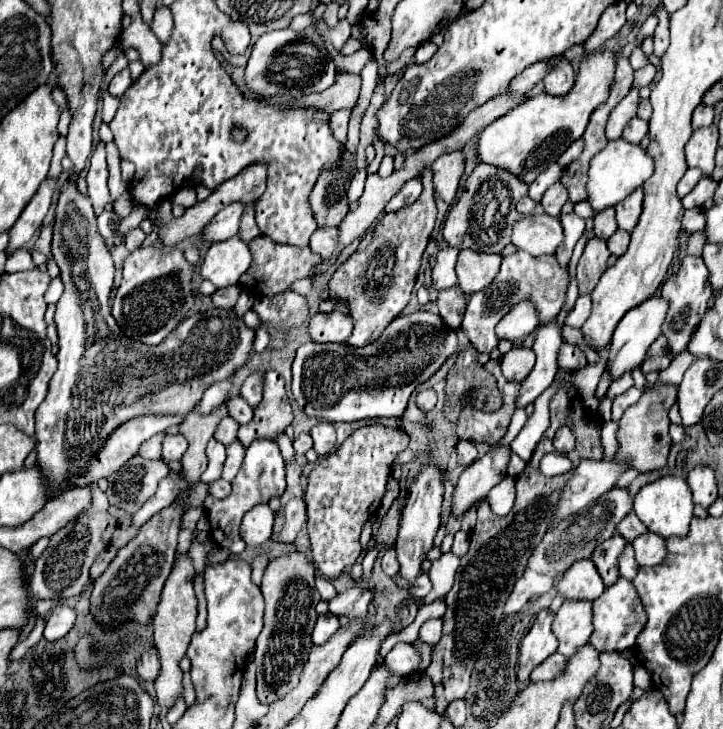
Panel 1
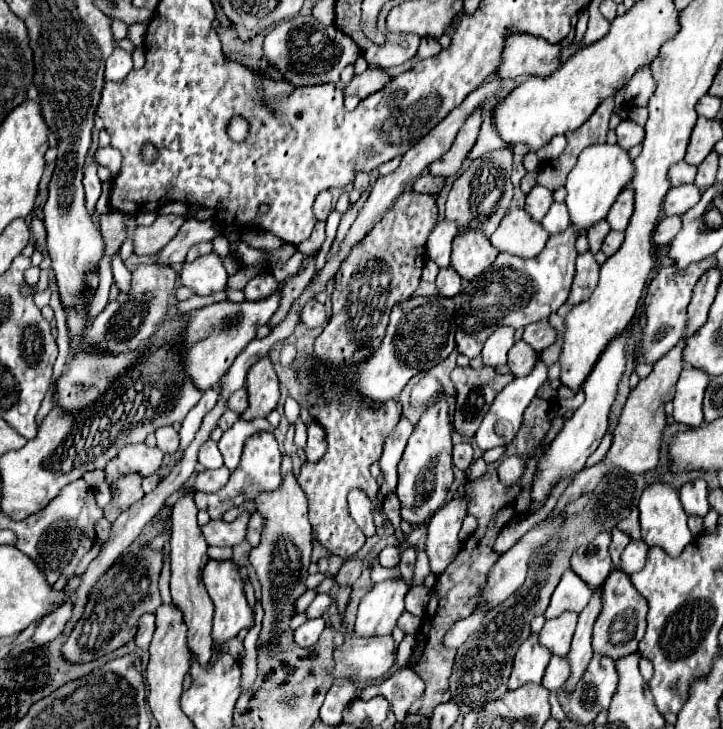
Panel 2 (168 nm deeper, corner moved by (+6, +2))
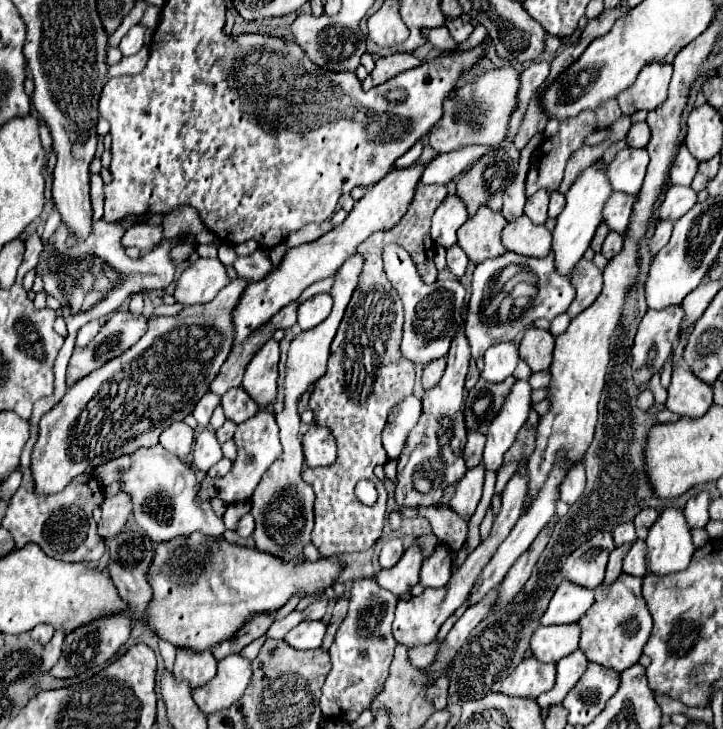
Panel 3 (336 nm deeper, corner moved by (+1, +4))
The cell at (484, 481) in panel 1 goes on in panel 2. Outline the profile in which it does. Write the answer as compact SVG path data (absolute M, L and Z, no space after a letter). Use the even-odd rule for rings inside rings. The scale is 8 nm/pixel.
M466 496L454 498L444 504L428 522L426 554L430 560L430 572L434 576L440 576L448 568L452 558L456 558L456 550L460 550L458 532L466 516L466 506Z

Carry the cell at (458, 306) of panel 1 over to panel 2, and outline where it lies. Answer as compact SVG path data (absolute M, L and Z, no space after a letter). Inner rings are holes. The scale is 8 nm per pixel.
M452 266L440 270L438 276L436 276L438 292L444 294L444 296L448 296L448 298L454 298L454 296L460 292L460 284L462 284L462 280L460 280L460 276L456 274L456 270L452 270Z

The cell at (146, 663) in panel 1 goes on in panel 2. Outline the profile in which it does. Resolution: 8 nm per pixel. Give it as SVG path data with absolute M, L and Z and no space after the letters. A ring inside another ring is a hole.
M144 614L142 618L138 618L138 632L136 632L134 642L136 642L136 646L142 648L142 650L146 650L146 648L150 646L150 642L152 642L154 628L156 628L154 618L156 618L154 614Z

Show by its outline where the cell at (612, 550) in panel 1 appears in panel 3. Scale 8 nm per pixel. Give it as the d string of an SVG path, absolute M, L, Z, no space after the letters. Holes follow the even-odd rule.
M609 532L593 536L565 560L565 578L585 588L597 588L605 576L605 564L613 548L615 544Z

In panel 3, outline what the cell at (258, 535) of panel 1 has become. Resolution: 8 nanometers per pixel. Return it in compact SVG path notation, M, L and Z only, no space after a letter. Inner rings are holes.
M161 444L153 448L139 448L131 456L133 464L127 476L121 476L119 482L123 482L123 492L133 496L135 520L153 542L167 542L175 536L189 536L193 532L201 532L205 536L223 536L223 518L211 510L209 502L201 504L195 498L199 482L183 460L169 454L165 448L161 448Z

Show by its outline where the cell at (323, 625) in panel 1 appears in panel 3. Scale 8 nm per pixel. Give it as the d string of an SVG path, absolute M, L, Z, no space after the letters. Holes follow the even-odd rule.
M321 620L301 622L285 636L285 642L297 650L315 650L321 646L325 636L325 624Z

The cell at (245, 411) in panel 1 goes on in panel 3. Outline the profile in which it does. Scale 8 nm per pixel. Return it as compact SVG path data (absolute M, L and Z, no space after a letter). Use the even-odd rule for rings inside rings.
M225 420L225 424L215 432L217 434L217 438L219 438L219 442L223 444L225 440L229 440L229 438L233 438L233 434L235 434L235 430L237 430L237 424L233 422L233 420Z

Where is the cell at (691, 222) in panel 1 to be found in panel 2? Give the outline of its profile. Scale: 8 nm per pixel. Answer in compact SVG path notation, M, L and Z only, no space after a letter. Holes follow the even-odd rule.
M664 216L658 220L656 224L656 230L654 230L654 244L656 246L666 246L672 242L672 238L676 236L676 232L680 230L682 226L682 220L680 216Z

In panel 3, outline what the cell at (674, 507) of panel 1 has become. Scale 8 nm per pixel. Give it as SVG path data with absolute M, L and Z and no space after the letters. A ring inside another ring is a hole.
M663 508L647 534L647 570L653 574L673 574L689 566L695 552L691 528L679 508Z

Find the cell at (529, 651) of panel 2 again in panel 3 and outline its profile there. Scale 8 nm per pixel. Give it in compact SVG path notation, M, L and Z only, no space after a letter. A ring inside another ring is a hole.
M535 656L523 658L521 664L503 680L501 692L517 698L537 698L555 684L555 664L541 662Z

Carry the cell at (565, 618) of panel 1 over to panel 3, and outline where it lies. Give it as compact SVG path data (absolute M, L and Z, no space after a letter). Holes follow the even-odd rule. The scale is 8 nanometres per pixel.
M577 622L561 626L541 626L531 638L531 652L537 660L557 662L579 648L581 628Z

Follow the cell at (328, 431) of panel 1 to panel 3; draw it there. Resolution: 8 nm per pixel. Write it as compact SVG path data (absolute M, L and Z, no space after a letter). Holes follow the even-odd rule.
M313 424L303 436L303 452L307 466L329 466L335 462L335 438L329 428Z

